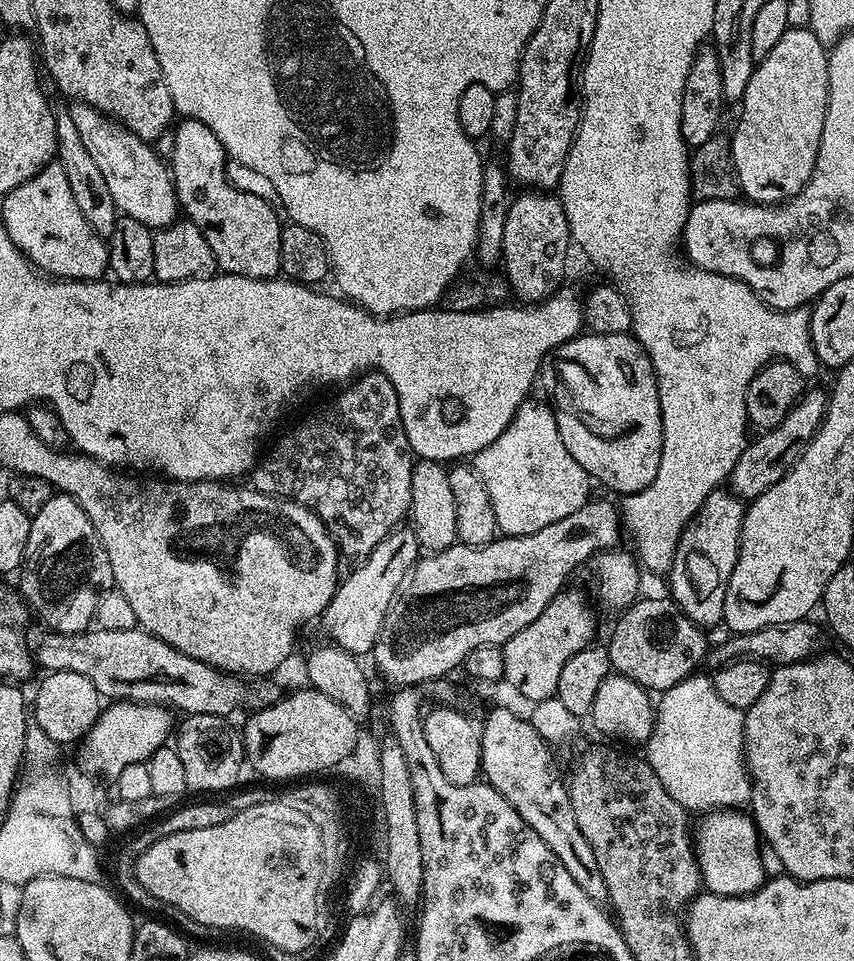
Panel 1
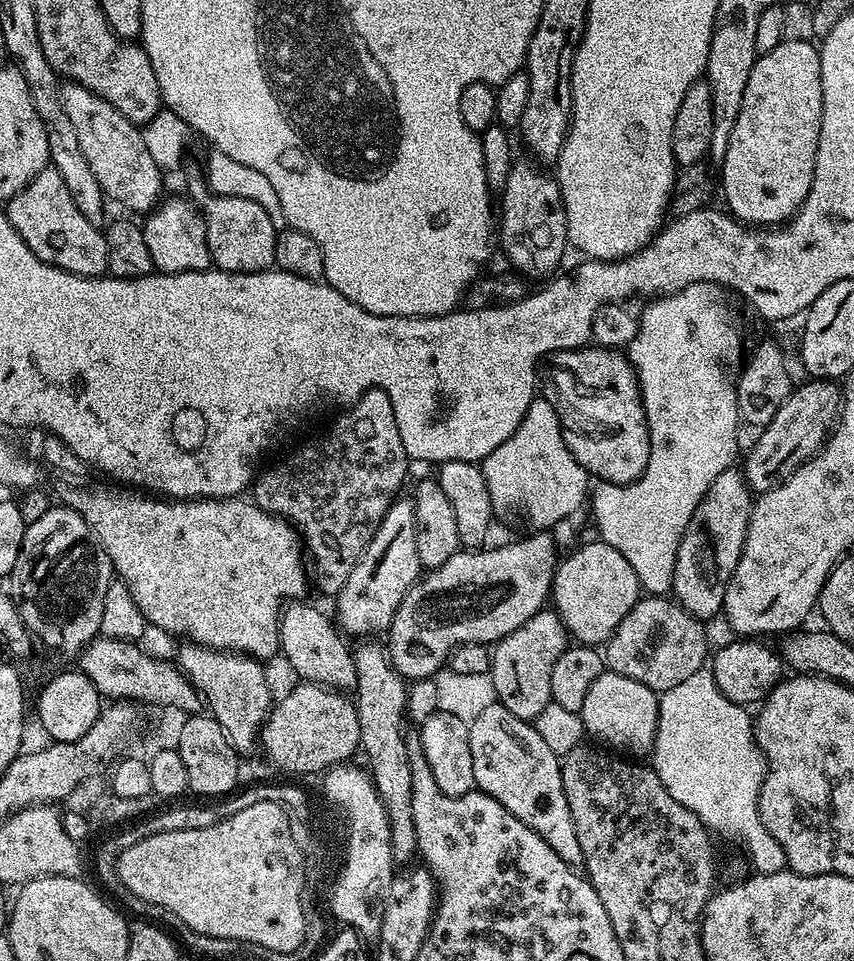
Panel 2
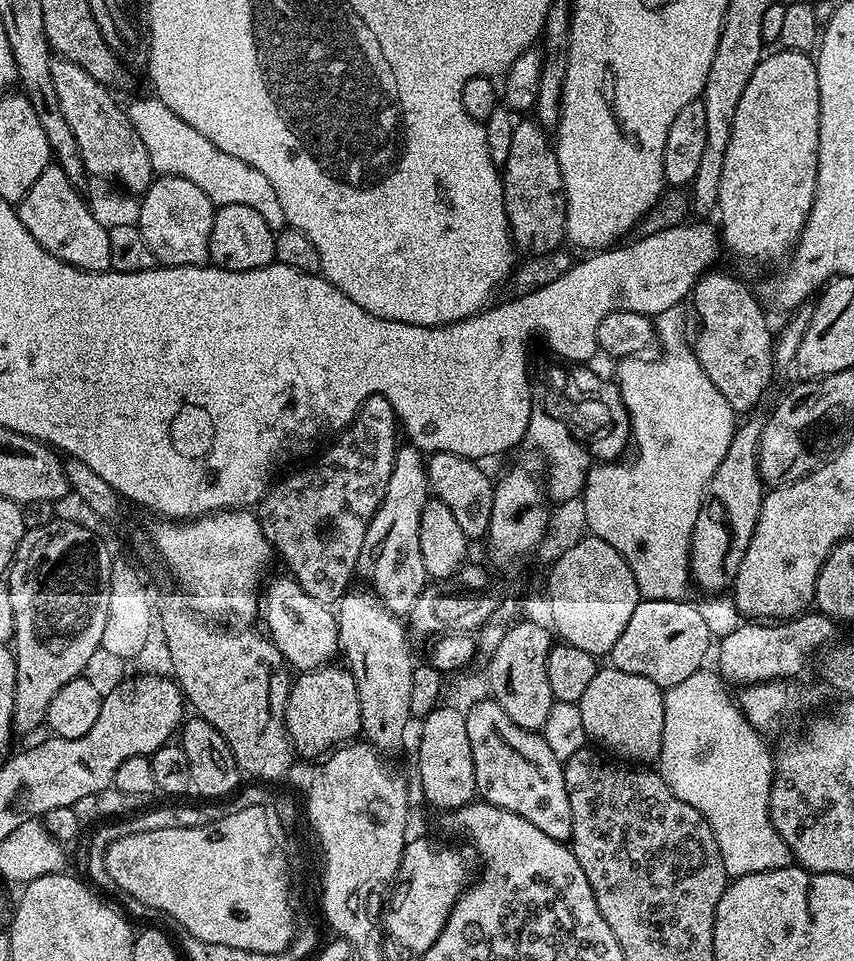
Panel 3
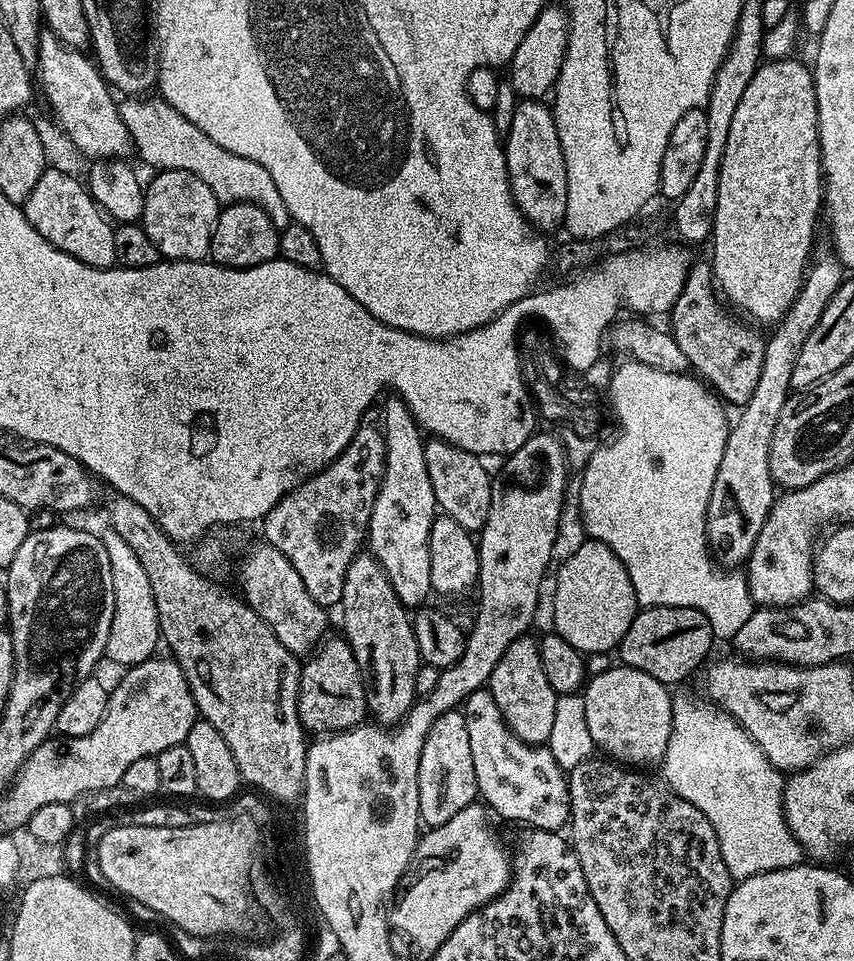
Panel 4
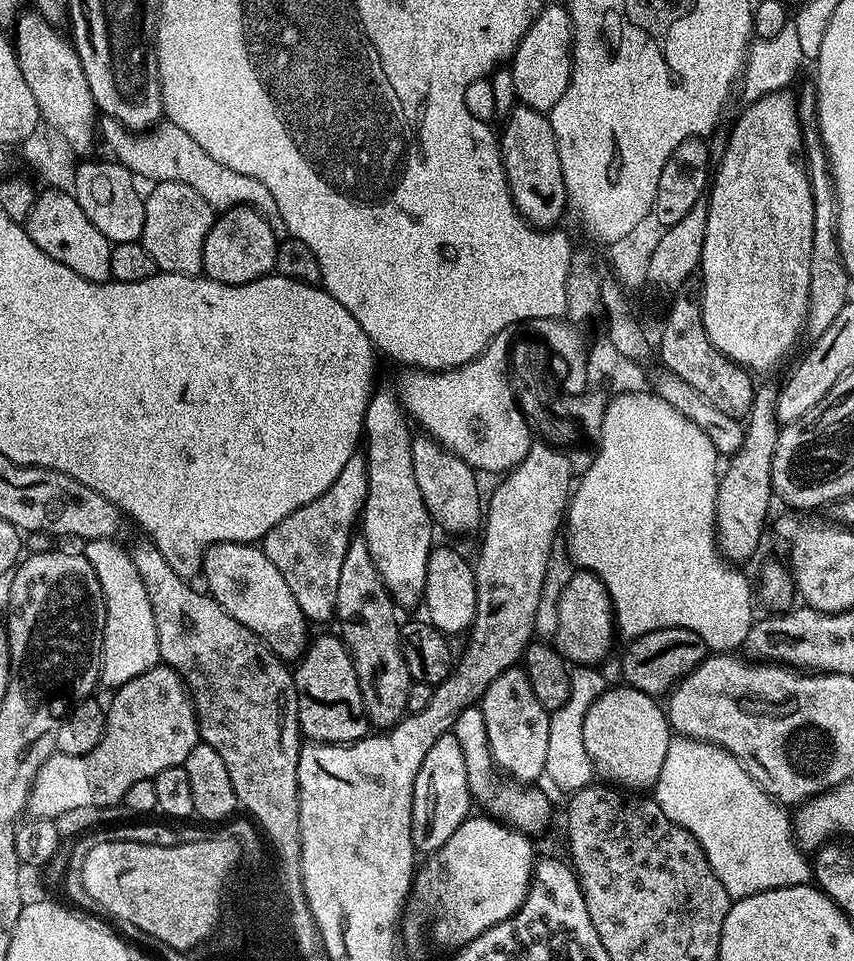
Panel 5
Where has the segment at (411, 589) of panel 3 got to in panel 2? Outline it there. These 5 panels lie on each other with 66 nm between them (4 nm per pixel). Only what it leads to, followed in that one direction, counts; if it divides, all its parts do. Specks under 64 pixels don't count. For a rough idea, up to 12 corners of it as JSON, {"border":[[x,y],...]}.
{"border":[[411,499],[393,500],[334,600],[349,637],[383,633],[422,575]]}

